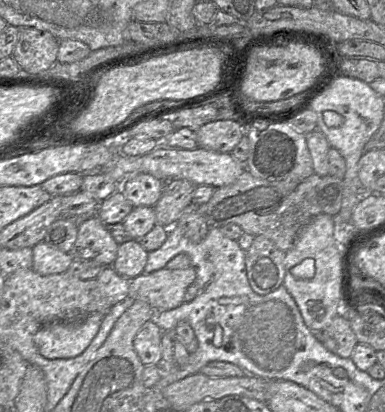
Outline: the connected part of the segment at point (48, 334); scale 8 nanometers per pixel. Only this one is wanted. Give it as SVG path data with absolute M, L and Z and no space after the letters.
M93 313L82 319L47 324L34 336L39 353L46 359L67 359L80 355L99 331L105 314Z

